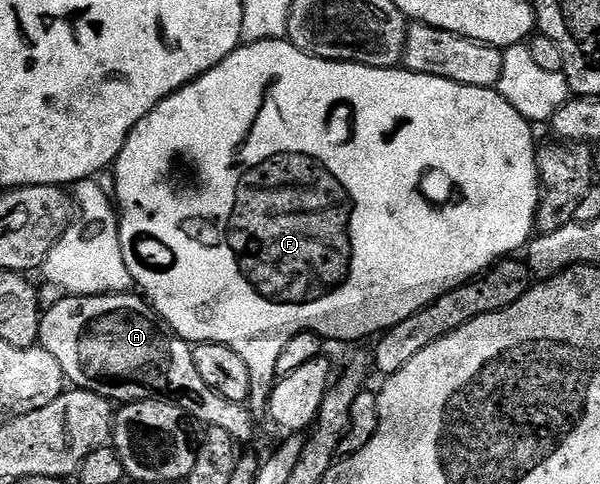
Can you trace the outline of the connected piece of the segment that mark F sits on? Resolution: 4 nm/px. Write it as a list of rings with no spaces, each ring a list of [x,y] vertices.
[[[270,39],[260,43],[240,45],[233,54],[225,57],[225,61],[221,61],[209,73],[195,79],[188,87],[182,87],[165,101],[161,101],[161,105],[157,105],[152,109],[127,134],[125,145],[113,164],[113,172],[115,171],[113,199],[117,204],[119,217],[121,257],[125,261],[125,269],[129,269],[132,284],[142,292],[147,302],[159,314],[159,318],[180,339],[185,339],[192,345],[197,343],[220,343],[229,349],[233,349],[233,353],[237,353],[237,357],[241,357],[241,361],[245,361],[245,366],[249,368],[249,381],[251,382],[250,406],[263,409],[266,408],[267,399],[271,396],[271,389],[277,382],[277,361],[281,357],[281,349],[285,349],[286,343],[292,337],[297,337],[297,333],[311,331],[314,335],[320,336],[327,341],[330,341],[330,339],[363,339],[366,335],[378,336],[380,333],[389,330],[393,325],[405,321],[405,317],[417,313],[425,305],[437,301],[437,297],[441,297],[445,293],[457,289],[461,284],[482,275],[488,267],[495,266],[500,259],[514,256],[526,248],[536,234],[535,214],[539,208],[539,192],[541,190],[537,142],[535,143],[535,135],[531,131],[534,130],[529,120],[521,117],[521,113],[517,113],[517,109],[513,109],[513,105],[509,105],[509,101],[505,101],[505,97],[501,97],[498,90],[490,87],[470,87],[441,77],[418,75],[412,71],[394,67],[366,67],[360,63],[336,63],[334,59],[316,59],[314,55],[297,49],[287,39]]]

